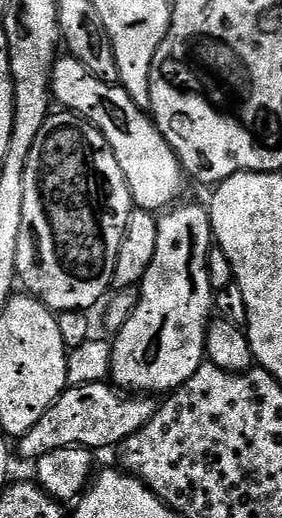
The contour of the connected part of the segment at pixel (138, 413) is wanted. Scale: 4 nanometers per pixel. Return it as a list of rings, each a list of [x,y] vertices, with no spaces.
[[[107,382],[68,386],[62,396],[51,405],[49,412],[45,412],[45,416],[41,416],[41,420],[37,420],[37,424],[33,424],[33,428],[28,434],[18,439],[19,454],[23,458],[37,460],[41,456],[45,456],[45,452],[57,452],[57,448],[69,448],[70,446],[86,446],[92,452],[100,452],[99,450],[105,449],[106,446],[115,448],[129,436],[133,436],[133,432],[137,432],[145,424],[149,424],[156,409],[157,402],[154,397],[128,396]]]

